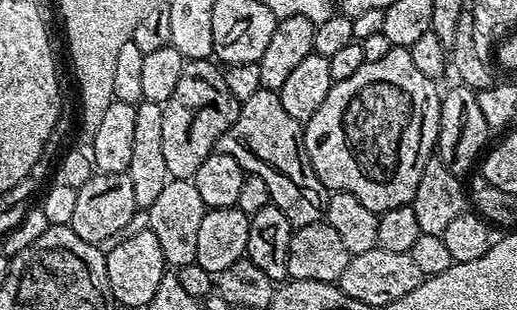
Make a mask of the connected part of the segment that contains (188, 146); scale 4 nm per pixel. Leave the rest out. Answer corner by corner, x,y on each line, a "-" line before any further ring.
212,59
191,60
183,66
175,94
163,107
163,155
167,158
167,170
172,179
192,180
203,158
215,151
221,135
235,122
241,101
231,94
225,72

